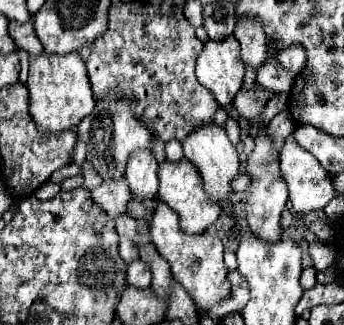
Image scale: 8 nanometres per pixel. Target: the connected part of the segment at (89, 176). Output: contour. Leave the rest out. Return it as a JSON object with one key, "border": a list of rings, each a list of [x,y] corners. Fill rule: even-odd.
{"border":[[[84,163],[84,165],[82,165],[82,173],[84,173],[84,183],[82,183],[82,185],[84,185],[86,189],[90,189],[90,191],[92,191],[94,187],[98,187],[98,183],[102,183],[100,175],[98,175],[98,173],[88,165],[88,163]]]}

